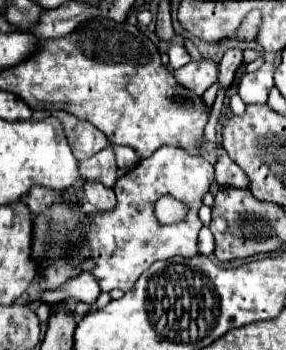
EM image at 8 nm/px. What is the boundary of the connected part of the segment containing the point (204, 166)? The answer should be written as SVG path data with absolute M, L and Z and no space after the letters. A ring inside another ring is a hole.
M160 147L152 157L142 159L132 171L120 177L114 185L116 191L116 207L100 213L82 213L80 207L70 199L68 191L54 191L42 185L34 185L26 195L26 205L34 215L40 215L50 209L52 203L64 203L70 209L78 211L80 223L78 231L84 243L90 249L90 261L94 261L92 275L98 281L102 291L122 289L128 291L134 287L138 277L158 259L170 257L194 257L198 253L198 231L202 223L198 219L198 209L202 205L202 197L210 191L214 183L214 165L204 157L192 157L180 147ZM170 193L172 197L184 201L190 211L182 223L176 225L160 225L154 217L154 203L158 197Z

